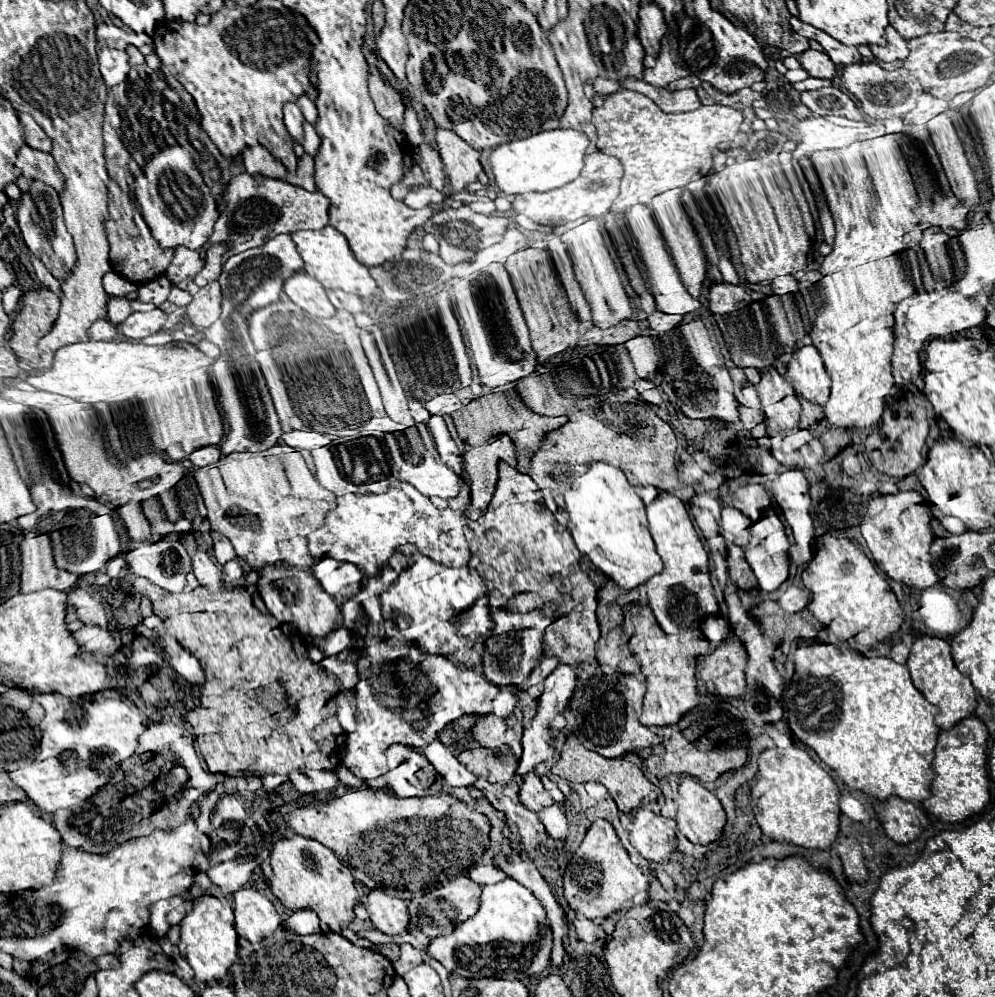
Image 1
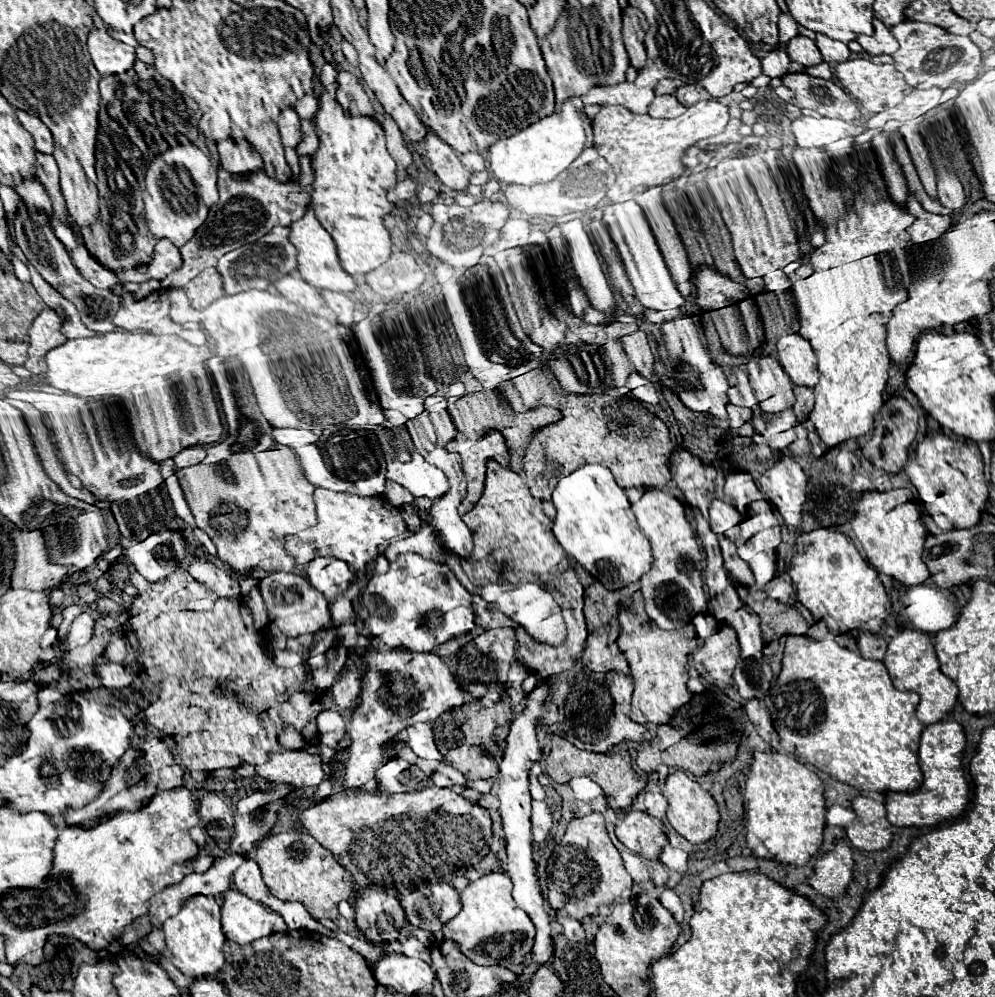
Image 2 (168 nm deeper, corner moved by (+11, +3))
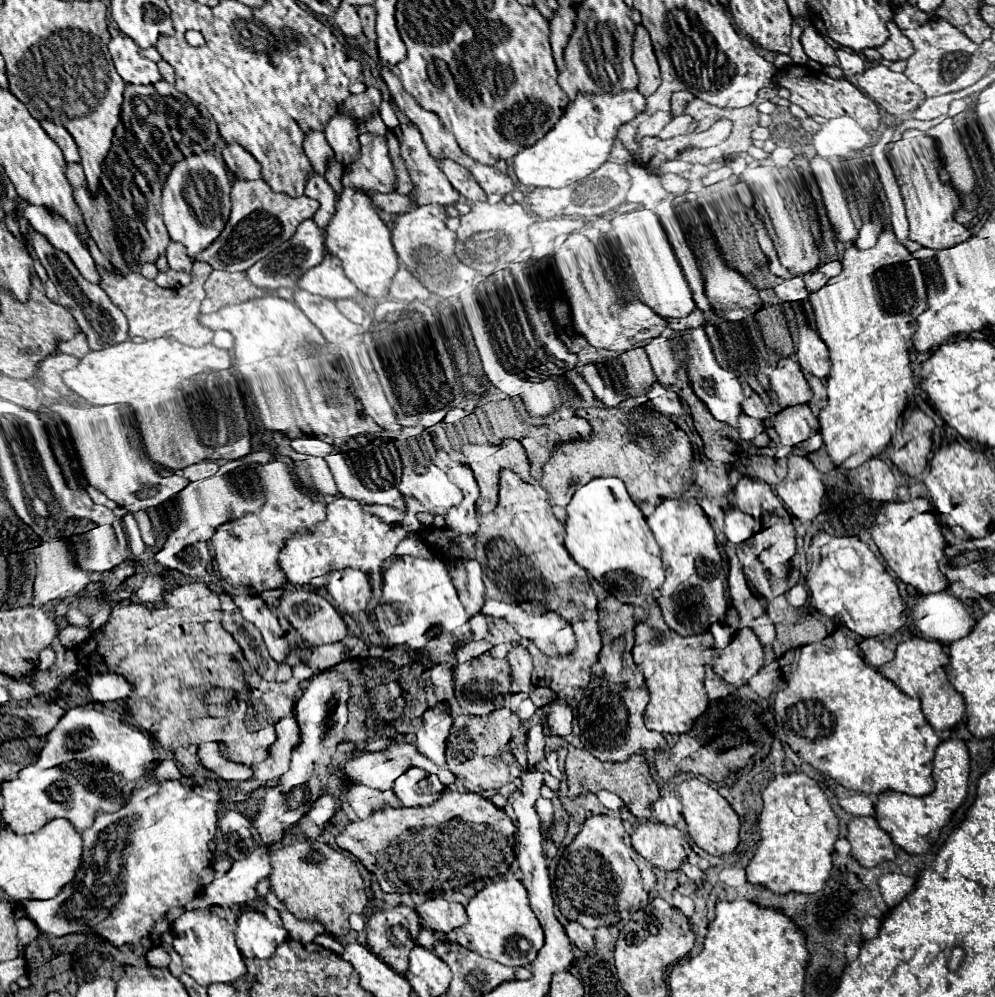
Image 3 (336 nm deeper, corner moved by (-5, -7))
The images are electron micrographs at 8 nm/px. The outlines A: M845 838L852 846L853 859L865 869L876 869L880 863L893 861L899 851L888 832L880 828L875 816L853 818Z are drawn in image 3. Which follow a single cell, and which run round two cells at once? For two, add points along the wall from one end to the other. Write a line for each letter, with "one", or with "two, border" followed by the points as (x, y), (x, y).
A: one

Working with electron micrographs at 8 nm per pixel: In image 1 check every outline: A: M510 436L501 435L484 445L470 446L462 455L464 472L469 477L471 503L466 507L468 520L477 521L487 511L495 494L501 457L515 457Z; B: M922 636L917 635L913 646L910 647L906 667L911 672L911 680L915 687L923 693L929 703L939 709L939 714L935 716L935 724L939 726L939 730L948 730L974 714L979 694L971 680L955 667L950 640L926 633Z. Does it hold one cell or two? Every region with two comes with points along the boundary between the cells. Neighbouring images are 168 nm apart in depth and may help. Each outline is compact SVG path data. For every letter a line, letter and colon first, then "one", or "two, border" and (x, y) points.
A: one
B: one

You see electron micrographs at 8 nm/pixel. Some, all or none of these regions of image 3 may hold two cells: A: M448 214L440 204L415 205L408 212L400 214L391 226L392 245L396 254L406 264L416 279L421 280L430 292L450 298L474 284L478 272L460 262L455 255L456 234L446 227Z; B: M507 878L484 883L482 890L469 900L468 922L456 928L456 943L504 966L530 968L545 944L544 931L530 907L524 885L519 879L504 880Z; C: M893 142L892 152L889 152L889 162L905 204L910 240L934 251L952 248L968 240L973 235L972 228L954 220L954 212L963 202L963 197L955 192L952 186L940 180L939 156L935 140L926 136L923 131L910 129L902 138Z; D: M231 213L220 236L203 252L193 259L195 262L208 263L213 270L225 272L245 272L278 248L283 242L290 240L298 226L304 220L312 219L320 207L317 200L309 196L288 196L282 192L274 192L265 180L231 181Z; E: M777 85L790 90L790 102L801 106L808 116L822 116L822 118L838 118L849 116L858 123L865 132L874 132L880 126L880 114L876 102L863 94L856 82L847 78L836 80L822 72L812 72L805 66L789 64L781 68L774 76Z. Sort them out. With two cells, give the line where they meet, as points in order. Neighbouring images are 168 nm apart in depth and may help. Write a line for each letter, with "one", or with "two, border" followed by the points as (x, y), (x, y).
A: one
B: one
C: one
D: one
E: one

